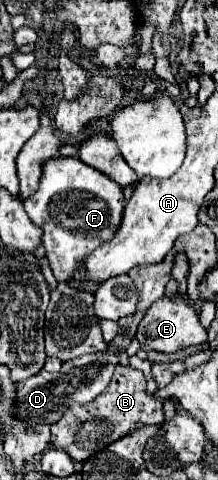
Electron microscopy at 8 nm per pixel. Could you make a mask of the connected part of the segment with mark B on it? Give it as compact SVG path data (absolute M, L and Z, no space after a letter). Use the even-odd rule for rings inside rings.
M119 366L115 368L113 380L105 392L101 392L91 404L73 404L65 410L63 418L51 424L51 444L65 450L73 460L85 462L107 444L125 436L137 424L161 424L163 422L163 400L153 398L145 390L145 376L141 370Z

